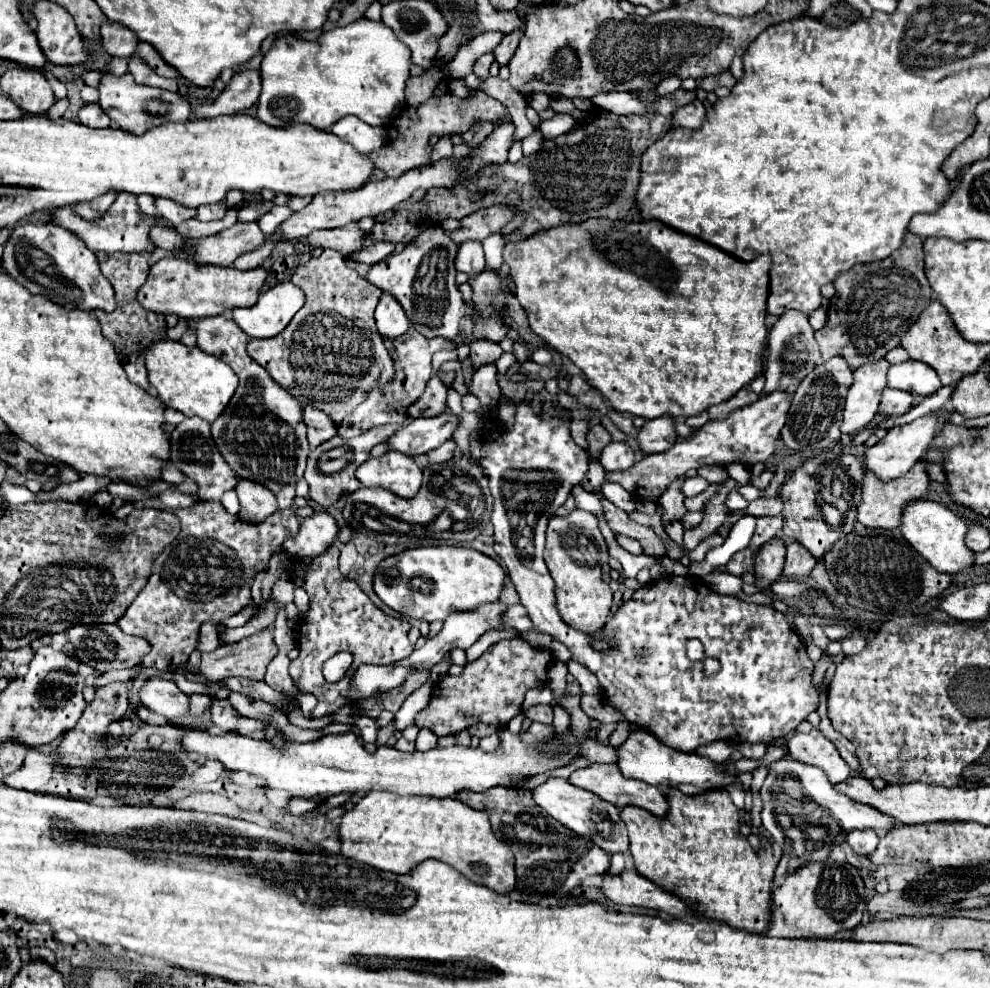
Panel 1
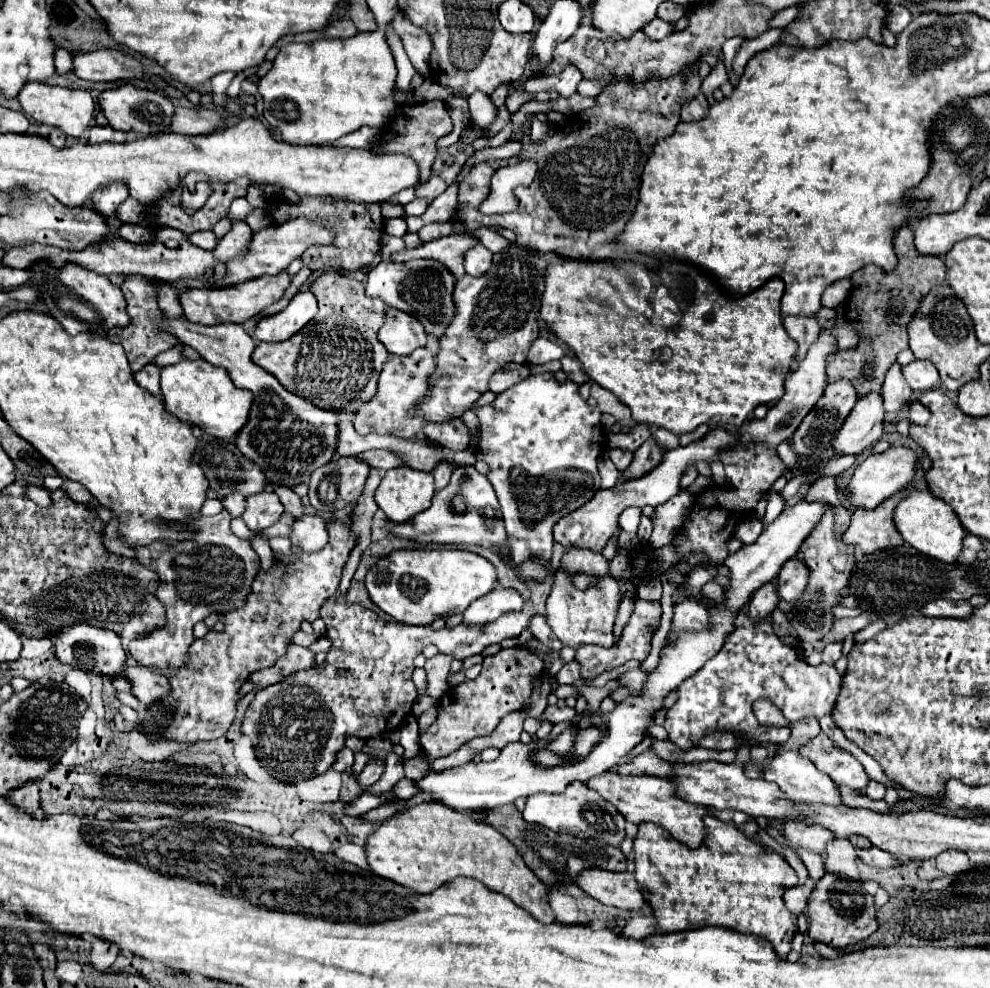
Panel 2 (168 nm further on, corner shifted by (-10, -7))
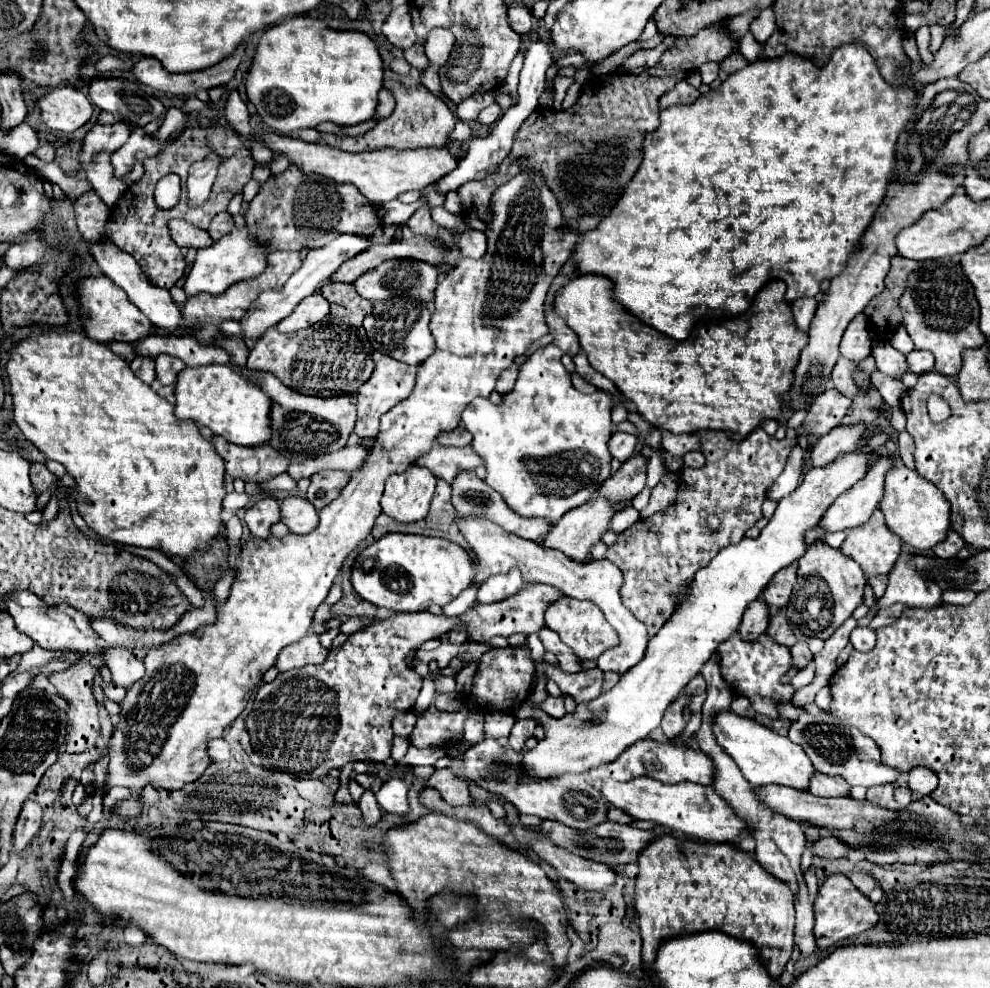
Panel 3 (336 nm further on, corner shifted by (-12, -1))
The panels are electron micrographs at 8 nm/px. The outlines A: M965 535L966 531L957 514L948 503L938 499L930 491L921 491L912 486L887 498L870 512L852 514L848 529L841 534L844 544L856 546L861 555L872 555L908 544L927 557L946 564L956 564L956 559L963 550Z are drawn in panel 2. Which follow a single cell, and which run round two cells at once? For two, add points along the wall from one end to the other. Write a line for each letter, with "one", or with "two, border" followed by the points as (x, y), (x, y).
A: two, border (901, 492), (899, 500), (892, 510), (892, 522), (904, 543)

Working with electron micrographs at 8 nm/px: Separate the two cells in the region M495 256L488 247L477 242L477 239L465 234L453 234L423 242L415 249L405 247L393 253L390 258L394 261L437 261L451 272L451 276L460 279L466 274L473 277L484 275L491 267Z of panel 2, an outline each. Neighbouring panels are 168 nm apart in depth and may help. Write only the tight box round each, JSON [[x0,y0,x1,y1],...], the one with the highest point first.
[[390,234,477,279],[464,242,495,277]]

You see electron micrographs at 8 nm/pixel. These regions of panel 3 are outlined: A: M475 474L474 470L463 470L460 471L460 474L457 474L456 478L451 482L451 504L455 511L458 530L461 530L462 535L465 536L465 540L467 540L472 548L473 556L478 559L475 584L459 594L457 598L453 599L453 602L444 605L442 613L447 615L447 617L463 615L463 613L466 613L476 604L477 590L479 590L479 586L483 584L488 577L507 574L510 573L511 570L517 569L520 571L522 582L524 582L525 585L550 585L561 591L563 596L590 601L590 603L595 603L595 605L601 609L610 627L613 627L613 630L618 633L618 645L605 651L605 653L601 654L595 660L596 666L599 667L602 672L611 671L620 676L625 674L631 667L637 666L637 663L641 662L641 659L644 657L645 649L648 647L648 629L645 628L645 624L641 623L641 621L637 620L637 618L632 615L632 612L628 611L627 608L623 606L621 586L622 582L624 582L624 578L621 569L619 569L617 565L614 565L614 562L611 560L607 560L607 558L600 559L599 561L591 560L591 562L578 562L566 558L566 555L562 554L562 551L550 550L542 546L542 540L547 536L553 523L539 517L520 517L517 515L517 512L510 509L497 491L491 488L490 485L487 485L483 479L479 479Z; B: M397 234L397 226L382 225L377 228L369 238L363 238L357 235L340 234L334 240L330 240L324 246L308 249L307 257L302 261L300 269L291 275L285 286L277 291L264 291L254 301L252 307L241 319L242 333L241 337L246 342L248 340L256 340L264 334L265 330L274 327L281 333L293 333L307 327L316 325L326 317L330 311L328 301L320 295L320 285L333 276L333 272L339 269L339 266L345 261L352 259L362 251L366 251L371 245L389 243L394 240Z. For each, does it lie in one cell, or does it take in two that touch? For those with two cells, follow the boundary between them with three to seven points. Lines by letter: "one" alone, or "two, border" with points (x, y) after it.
A: two, border (456, 518), (464, 515), (484, 518), (523, 538), (541, 542)
B: two, border (318, 291), (309, 294), (273, 326)

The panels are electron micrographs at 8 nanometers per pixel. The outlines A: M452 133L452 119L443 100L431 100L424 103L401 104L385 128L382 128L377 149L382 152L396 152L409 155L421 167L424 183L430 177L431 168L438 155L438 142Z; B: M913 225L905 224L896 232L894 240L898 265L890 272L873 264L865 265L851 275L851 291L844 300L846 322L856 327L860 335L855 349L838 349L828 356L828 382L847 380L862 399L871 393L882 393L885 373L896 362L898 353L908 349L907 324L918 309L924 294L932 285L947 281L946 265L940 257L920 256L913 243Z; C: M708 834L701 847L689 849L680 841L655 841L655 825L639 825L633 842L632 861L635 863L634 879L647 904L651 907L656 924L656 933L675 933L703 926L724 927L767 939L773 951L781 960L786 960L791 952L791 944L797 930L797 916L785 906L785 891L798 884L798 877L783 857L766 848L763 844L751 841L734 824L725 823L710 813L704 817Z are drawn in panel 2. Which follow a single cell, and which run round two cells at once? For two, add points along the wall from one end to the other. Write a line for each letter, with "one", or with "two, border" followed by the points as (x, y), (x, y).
A: one
B: one
C: one

